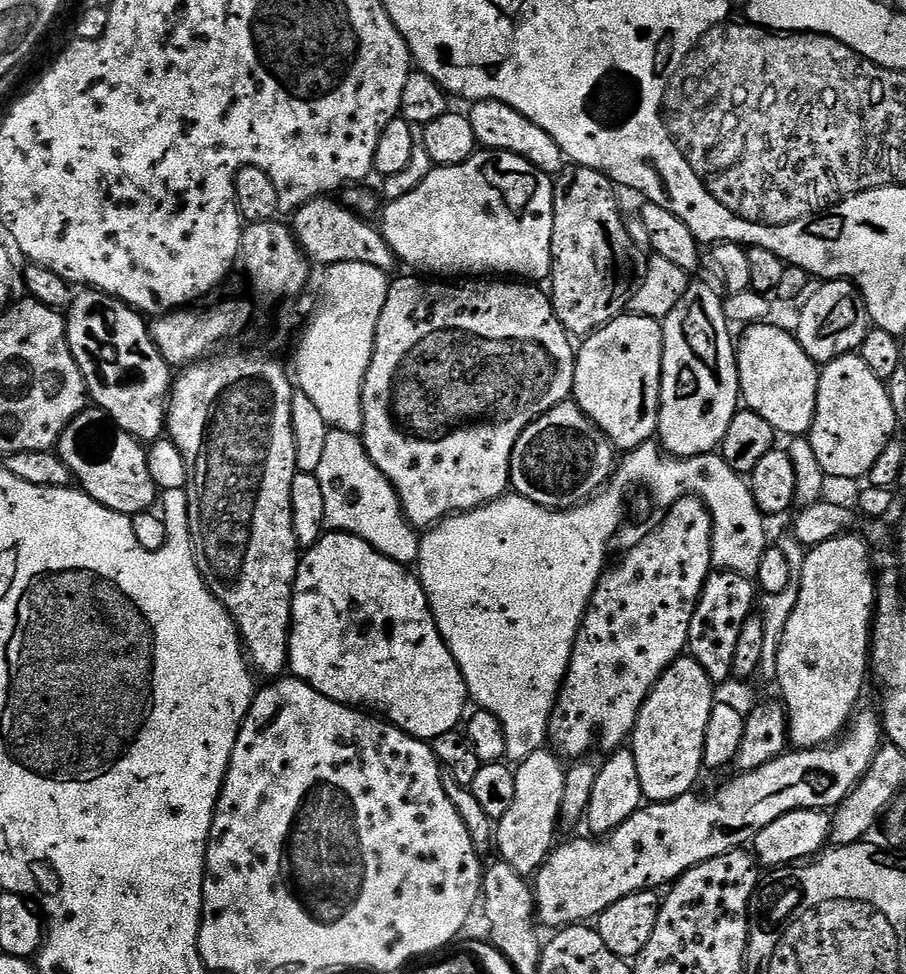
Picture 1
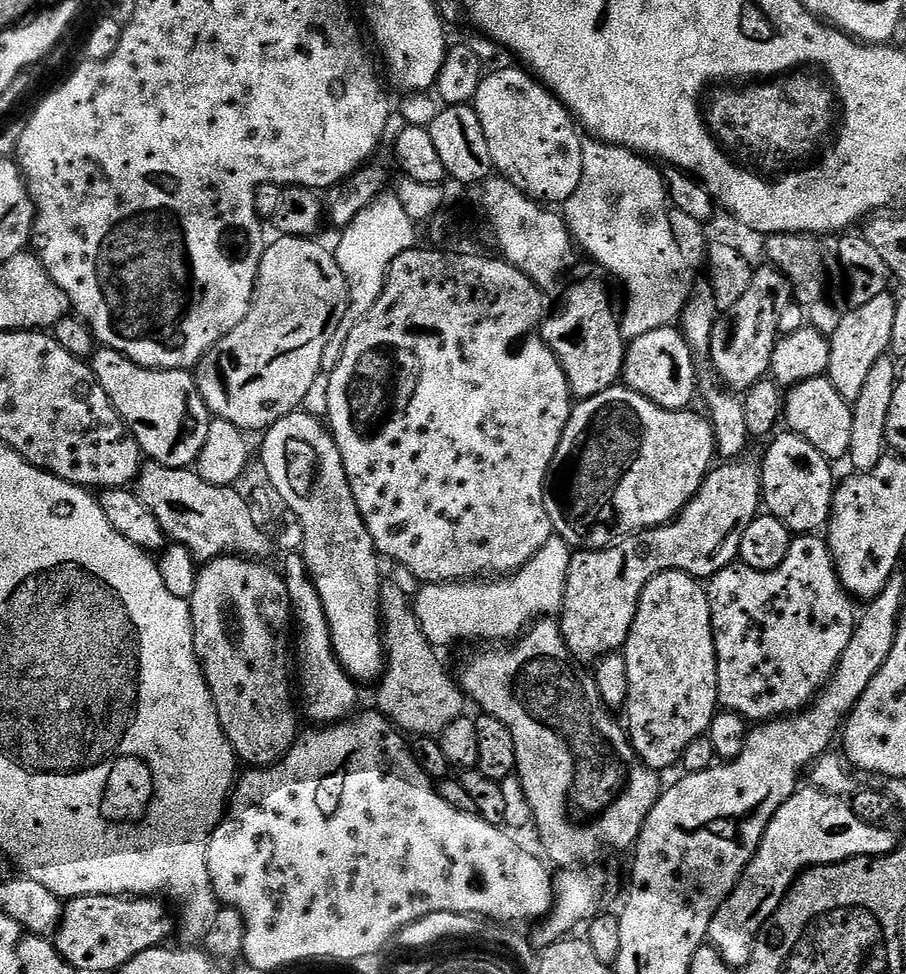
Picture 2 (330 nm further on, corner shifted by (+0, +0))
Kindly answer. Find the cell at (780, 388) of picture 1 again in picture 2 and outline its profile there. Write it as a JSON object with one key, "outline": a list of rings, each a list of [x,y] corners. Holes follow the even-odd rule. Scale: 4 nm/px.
{"outline":[[[827,375],[803,380],[801,384],[787,389],[786,399],[782,404],[782,416],[786,424],[788,420],[787,427],[793,433],[810,442],[828,460],[837,462],[847,457],[852,429],[852,405],[842,398],[842,394],[838,394]]]}

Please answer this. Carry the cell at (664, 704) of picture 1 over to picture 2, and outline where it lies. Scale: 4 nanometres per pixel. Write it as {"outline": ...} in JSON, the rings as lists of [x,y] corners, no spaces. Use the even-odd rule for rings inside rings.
{"outline":[[[675,570],[650,578],[640,595],[622,655],[628,675],[626,731],[632,748],[647,768],[677,767],[686,746],[707,733],[718,711],[716,651],[705,585]]]}

